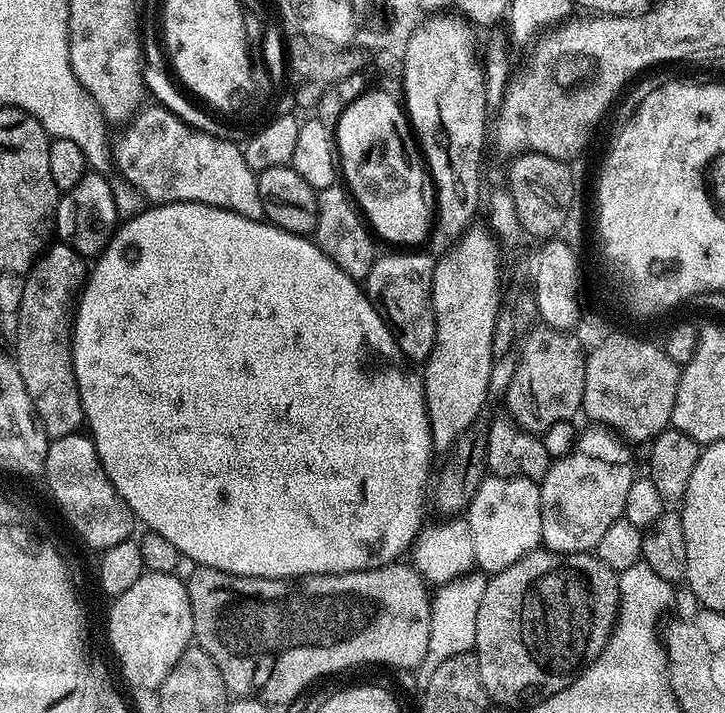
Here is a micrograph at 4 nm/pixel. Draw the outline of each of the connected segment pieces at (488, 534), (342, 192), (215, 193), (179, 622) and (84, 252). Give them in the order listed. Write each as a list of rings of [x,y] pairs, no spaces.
[[[485,475],[474,498],[468,503],[466,519],[474,544],[475,567],[484,574],[506,570],[506,566],[514,566],[518,558],[541,547],[540,485],[525,476]]]
[[[335,183],[318,192],[318,226],[314,239],[320,249],[347,274],[351,280],[367,281],[371,267],[378,257],[377,241],[370,231],[357,203],[347,187]]]
[[[161,106],[148,107],[141,107],[123,125],[124,133],[117,140],[115,137],[112,144],[115,171],[123,176],[130,186],[137,188],[145,201],[158,205],[176,204],[181,200],[182,202],[225,208],[251,220],[265,219],[262,198],[258,198],[257,173],[253,172],[251,166],[246,162],[244,149],[239,143],[234,144],[235,142],[231,139],[199,132],[198,129],[191,128],[170,110]]]
[[[145,571],[126,594],[115,597],[111,604],[106,629],[112,637],[110,651],[117,655],[118,668],[134,687],[159,689],[194,640],[187,583],[173,573]]]
[[[91,170],[84,173],[82,182],[63,193],[56,207],[54,232],[59,243],[68,244],[83,258],[95,258],[104,251],[118,227],[118,213],[114,206],[112,181],[107,175]]]

